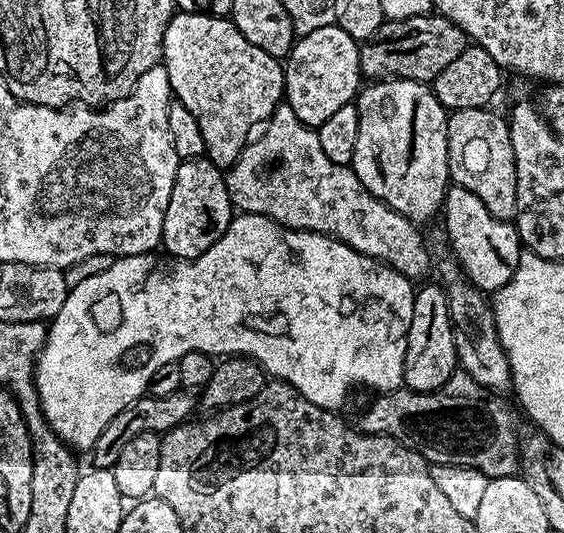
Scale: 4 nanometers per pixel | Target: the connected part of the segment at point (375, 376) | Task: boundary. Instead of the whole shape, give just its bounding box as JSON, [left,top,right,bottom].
[35,213,416,452]

